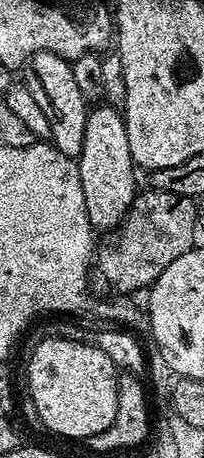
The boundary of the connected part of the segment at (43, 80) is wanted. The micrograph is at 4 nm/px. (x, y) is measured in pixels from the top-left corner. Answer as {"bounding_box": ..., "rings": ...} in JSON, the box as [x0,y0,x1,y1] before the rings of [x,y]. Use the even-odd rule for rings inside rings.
{"bounding_box":[23,52,90,160],"rings":[[[39,52],[33,55],[24,67],[23,81],[31,96],[35,96],[43,116],[47,116],[48,141],[56,150],[63,152],[63,156],[76,160],[83,152],[83,136],[90,107],[85,106],[85,94],[77,83],[77,74],[73,71],[73,66],[74,63],[70,59],[60,58],[53,52]]]}

